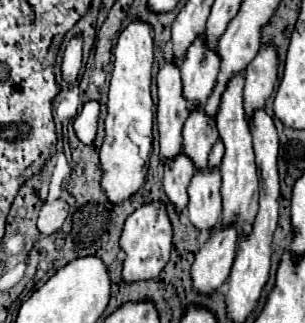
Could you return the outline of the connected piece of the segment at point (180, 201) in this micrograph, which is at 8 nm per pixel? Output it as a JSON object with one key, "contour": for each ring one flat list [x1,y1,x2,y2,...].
{"contour":[[179,154,173,162,165,164,165,174,163,174,163,190,173,204,175,212,181,216,185,212,185,206,189,202,187,198,187,186,189,178,195,174,195,168,191,160,185,154]]}

